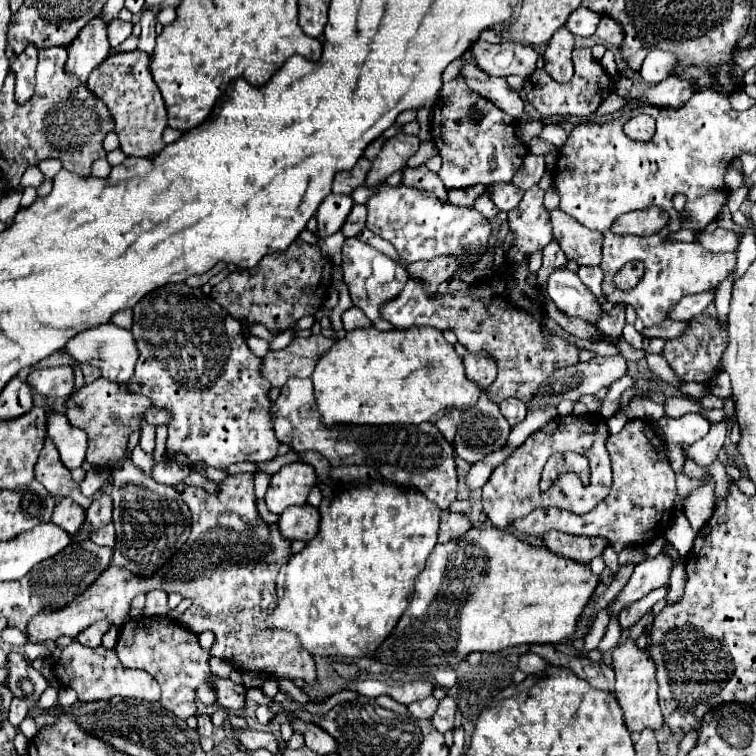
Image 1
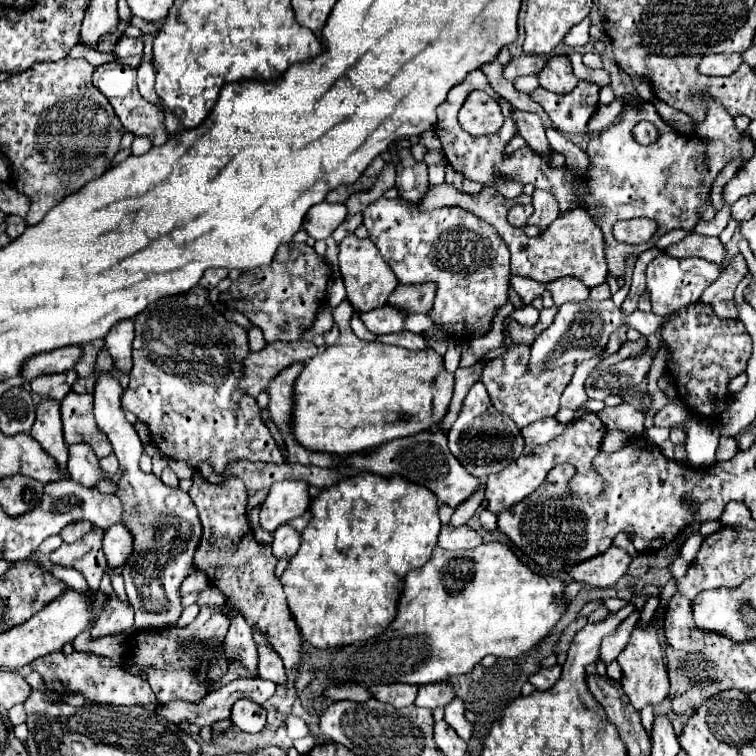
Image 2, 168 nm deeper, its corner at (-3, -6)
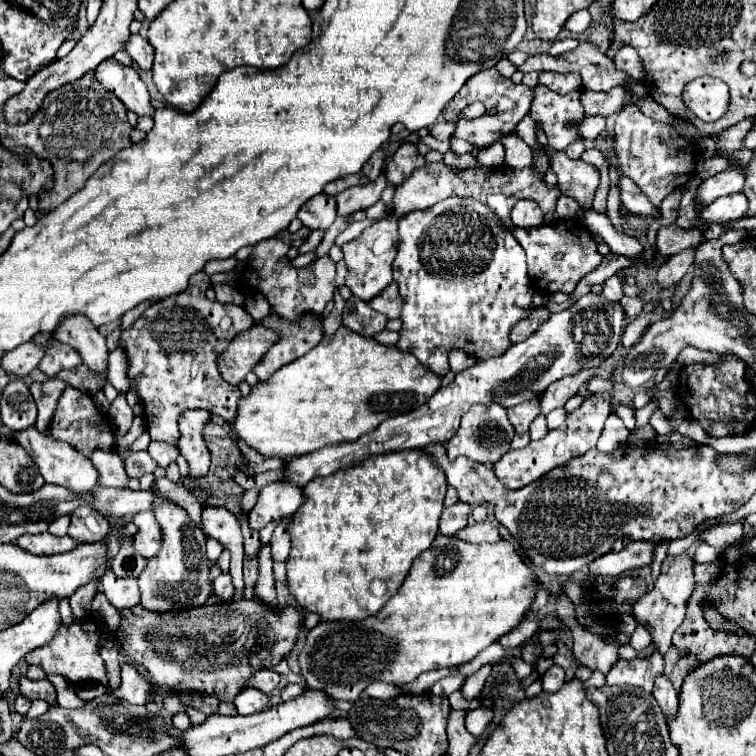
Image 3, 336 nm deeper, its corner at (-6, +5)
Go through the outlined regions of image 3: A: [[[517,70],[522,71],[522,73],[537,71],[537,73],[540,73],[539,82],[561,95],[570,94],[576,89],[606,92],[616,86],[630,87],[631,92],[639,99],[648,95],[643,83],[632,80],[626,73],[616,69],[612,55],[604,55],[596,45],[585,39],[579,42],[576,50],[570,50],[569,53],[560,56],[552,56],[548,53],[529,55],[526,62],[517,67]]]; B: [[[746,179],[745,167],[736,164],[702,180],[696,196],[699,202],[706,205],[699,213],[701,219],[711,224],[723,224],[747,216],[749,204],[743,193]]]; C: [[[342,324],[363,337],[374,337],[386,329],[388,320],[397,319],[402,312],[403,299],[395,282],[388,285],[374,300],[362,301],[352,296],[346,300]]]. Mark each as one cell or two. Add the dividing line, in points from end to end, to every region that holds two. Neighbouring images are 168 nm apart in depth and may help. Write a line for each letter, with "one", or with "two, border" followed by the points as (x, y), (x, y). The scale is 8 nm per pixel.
A: two, border (539, 72), (566, 73), (575, 71), (581, 78), (582, 88)
B: two, border (742, 192), (737, 191), (725, 194), (706, 205)
C: two, border (369, 302), (371, 308), (382, 312), (389, 318)

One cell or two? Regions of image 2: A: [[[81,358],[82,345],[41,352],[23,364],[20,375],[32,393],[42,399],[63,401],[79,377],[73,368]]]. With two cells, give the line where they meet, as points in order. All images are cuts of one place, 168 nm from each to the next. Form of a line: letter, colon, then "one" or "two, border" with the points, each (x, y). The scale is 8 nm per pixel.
A: two, border (72, 369), (69, 368), (60, 372), (39, 375), (29, 384)

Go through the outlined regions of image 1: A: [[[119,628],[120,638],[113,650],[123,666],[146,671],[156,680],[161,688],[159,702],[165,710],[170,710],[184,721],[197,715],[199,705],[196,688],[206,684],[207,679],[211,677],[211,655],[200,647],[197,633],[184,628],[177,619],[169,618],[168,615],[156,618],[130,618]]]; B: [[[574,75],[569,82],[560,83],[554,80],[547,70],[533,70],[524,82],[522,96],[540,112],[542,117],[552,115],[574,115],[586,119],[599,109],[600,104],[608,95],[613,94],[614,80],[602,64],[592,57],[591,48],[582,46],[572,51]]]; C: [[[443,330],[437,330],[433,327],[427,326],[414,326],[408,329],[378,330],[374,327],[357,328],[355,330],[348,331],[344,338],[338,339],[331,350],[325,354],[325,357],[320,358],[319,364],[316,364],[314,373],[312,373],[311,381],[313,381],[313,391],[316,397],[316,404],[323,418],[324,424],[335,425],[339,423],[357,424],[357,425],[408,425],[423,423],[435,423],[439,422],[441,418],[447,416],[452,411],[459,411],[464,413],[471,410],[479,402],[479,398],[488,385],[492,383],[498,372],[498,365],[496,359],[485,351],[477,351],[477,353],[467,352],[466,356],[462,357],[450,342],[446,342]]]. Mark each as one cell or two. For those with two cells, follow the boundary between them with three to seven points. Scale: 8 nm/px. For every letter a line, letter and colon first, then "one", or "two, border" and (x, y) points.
A: one
B: one
C: two, border (463, 357), (465, 374), (474, 380), (483, 391)

